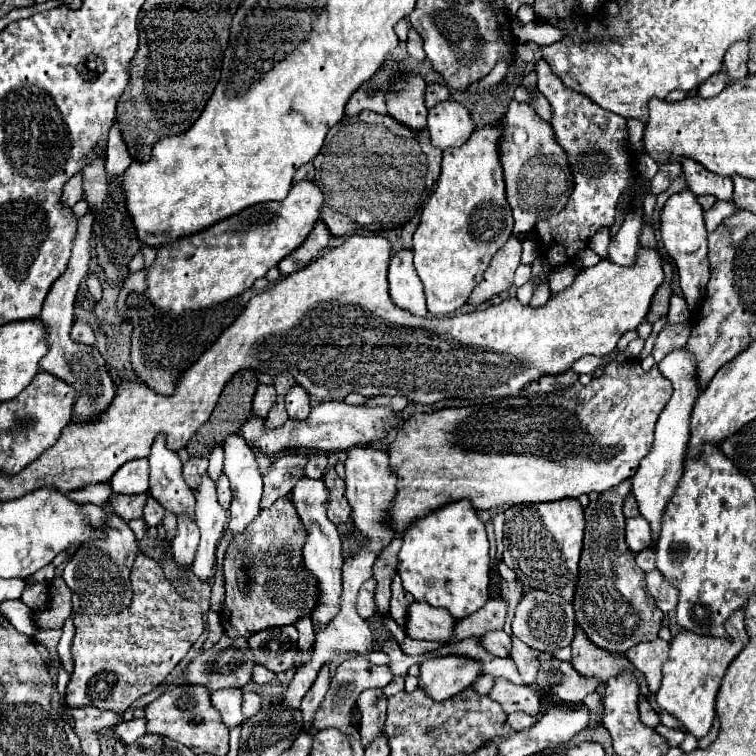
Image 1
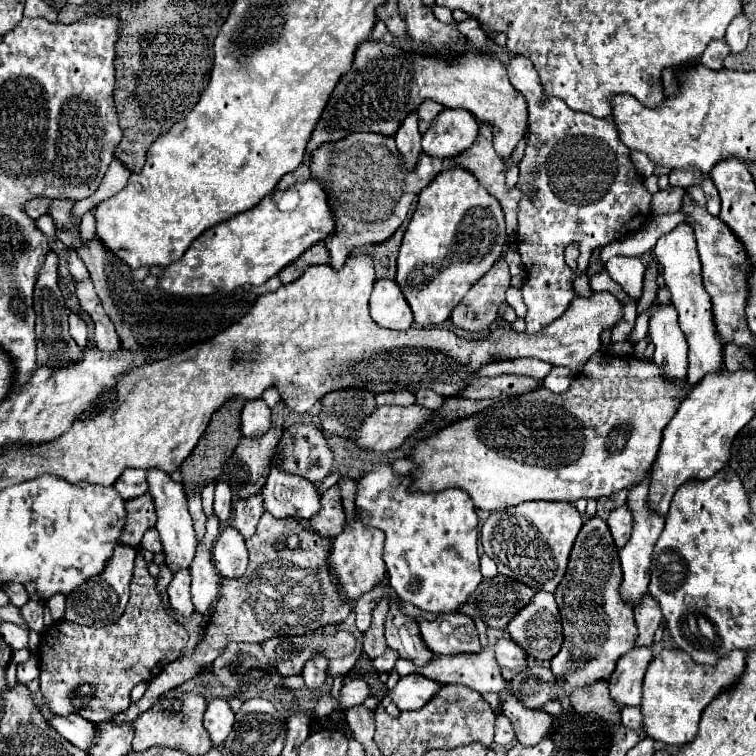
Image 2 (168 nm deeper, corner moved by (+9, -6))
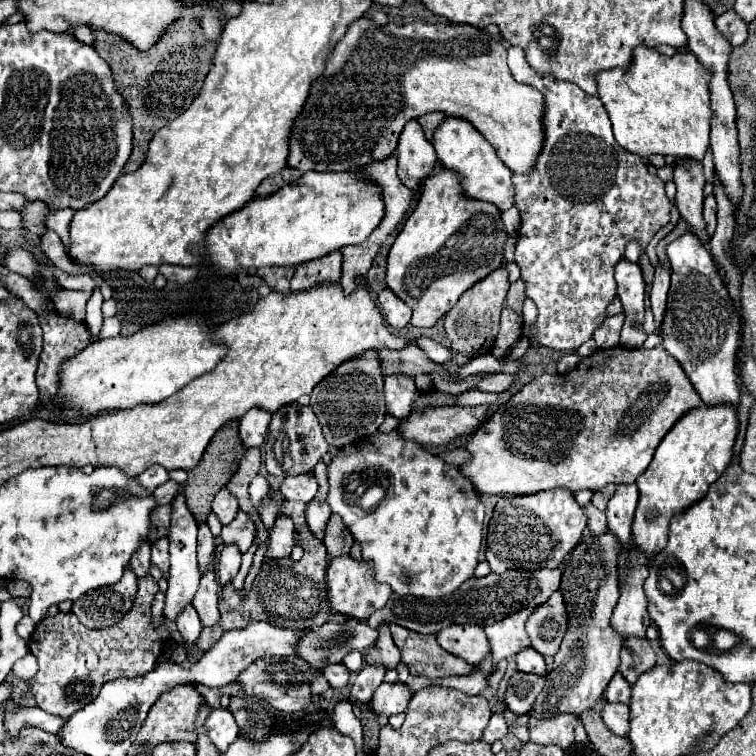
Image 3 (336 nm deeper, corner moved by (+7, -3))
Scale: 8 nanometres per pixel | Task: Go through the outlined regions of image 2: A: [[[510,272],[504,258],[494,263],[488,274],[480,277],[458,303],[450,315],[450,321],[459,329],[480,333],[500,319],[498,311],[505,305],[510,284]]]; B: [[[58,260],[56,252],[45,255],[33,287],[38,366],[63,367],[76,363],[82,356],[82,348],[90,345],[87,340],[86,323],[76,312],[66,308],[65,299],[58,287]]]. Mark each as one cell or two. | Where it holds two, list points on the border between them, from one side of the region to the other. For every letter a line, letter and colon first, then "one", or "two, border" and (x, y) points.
A: one
B: two, border (70, 311), (67, 317), (69, 335), (81, 348)

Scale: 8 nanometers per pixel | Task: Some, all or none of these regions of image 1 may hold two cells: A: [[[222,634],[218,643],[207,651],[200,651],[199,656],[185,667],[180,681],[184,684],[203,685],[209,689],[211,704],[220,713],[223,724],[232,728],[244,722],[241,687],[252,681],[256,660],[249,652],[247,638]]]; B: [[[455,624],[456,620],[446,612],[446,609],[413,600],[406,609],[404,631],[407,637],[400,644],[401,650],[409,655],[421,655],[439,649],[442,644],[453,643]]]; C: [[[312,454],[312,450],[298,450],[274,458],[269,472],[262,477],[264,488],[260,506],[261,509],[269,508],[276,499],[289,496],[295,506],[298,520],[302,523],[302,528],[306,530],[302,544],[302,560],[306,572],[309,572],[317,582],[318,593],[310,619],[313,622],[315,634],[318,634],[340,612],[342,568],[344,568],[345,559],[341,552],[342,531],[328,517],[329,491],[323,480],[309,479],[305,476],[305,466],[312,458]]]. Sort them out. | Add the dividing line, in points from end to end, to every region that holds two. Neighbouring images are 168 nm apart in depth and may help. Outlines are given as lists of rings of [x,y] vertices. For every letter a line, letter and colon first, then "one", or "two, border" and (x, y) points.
A: two, border (240, 688), (229, 686), (210, 692)
B: two, border (407, 637), (425, 640), (442, 643)
C: two, border (304, 476), (301, 476), (293, 484), (288, 492), (289, 495)

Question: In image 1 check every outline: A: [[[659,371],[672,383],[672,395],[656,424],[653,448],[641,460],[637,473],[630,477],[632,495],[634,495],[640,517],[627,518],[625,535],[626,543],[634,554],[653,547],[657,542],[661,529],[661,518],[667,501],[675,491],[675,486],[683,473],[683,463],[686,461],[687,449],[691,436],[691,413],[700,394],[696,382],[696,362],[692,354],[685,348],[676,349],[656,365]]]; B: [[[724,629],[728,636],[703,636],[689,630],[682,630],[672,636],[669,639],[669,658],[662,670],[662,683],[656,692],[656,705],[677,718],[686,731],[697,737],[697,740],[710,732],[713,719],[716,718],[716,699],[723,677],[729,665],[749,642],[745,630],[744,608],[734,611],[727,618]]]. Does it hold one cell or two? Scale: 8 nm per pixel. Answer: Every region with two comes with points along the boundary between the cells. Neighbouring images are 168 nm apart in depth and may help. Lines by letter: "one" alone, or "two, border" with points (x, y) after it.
A: two, border (641, 517), (648, 522), (653, 542)
B: one

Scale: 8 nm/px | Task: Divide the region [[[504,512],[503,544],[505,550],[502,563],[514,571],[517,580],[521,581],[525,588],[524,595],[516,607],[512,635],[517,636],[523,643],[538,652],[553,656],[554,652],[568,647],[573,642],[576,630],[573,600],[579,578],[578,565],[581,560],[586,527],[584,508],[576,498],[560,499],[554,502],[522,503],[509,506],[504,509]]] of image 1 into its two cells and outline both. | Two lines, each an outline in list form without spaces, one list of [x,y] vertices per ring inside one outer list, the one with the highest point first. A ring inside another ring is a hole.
[[[578,498],[522,503],[509,506],[504,512],[502,563],[514,571],[525,589],[555,593],[573,604],[586,527],[584,508]]]
[[[525,589],[524,595],[516,607],[512,630],[512,635],[517,636],[529,647],[553,656],[554,652],[568,647],[573,642],[576,630],[573,604],[567,603],[564,598],[555,593],[540,589]]]

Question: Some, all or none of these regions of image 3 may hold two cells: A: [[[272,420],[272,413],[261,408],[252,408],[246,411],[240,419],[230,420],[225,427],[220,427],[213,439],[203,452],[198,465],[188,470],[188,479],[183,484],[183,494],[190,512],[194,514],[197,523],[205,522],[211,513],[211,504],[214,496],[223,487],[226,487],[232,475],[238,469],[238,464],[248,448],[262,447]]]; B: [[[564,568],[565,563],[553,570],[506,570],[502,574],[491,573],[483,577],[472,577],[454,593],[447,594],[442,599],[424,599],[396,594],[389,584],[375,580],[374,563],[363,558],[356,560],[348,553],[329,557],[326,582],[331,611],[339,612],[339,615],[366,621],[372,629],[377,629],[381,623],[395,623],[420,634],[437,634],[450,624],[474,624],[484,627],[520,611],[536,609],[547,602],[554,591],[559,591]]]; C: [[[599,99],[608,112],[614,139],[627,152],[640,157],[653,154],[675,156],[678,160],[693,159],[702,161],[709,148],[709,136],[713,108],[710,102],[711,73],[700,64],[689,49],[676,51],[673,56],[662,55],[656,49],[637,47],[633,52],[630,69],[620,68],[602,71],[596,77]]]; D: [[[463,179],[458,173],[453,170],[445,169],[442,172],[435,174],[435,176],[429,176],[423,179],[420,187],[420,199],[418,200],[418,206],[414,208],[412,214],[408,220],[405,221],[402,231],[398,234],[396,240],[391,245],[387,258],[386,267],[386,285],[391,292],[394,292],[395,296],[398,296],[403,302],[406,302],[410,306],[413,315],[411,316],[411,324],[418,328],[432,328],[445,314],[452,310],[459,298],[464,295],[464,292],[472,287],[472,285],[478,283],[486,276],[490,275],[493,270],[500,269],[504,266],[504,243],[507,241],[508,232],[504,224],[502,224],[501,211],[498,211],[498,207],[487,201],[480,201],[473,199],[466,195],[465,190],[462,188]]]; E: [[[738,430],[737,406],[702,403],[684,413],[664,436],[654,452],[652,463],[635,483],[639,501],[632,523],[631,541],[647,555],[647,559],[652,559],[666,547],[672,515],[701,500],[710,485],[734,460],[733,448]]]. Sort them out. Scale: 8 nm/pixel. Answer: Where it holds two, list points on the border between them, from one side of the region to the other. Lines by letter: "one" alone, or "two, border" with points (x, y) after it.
A: two, border (239, 419), (238, 434), (246, 448)
B: two, border (393, 592), (383, 606), (364, 620)
C: one
D: one
E: one

